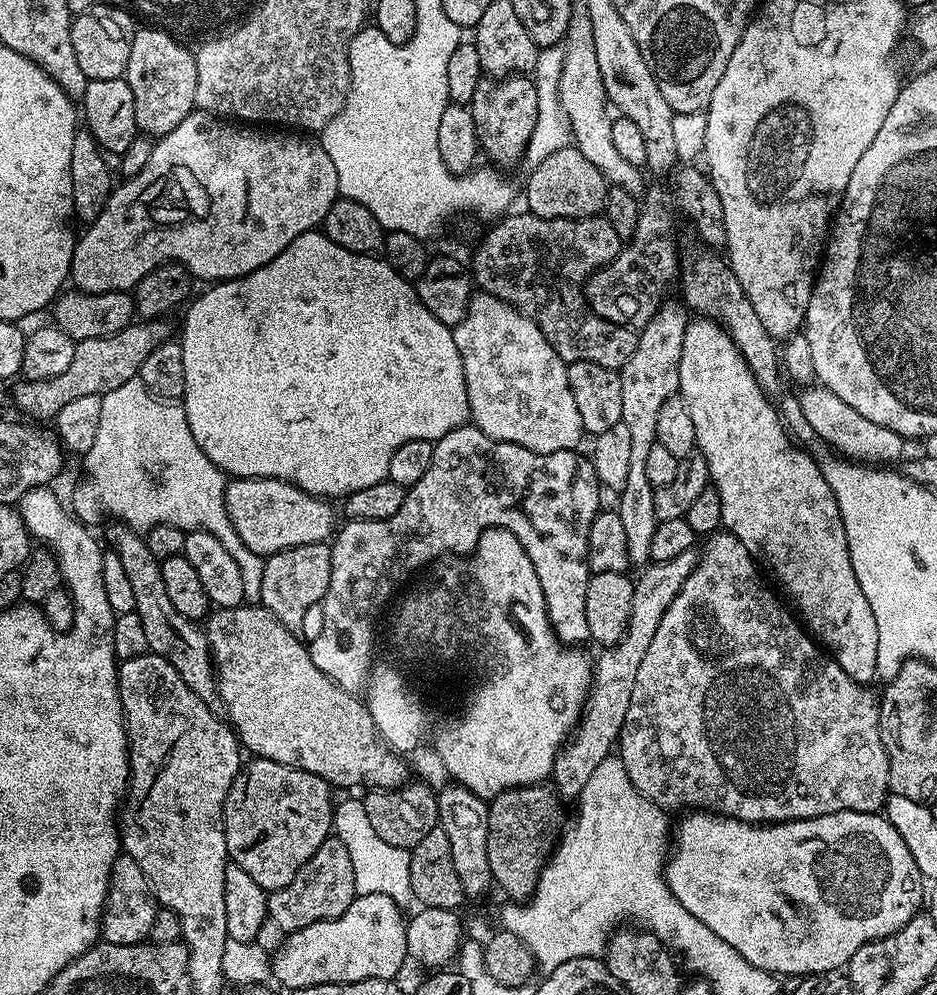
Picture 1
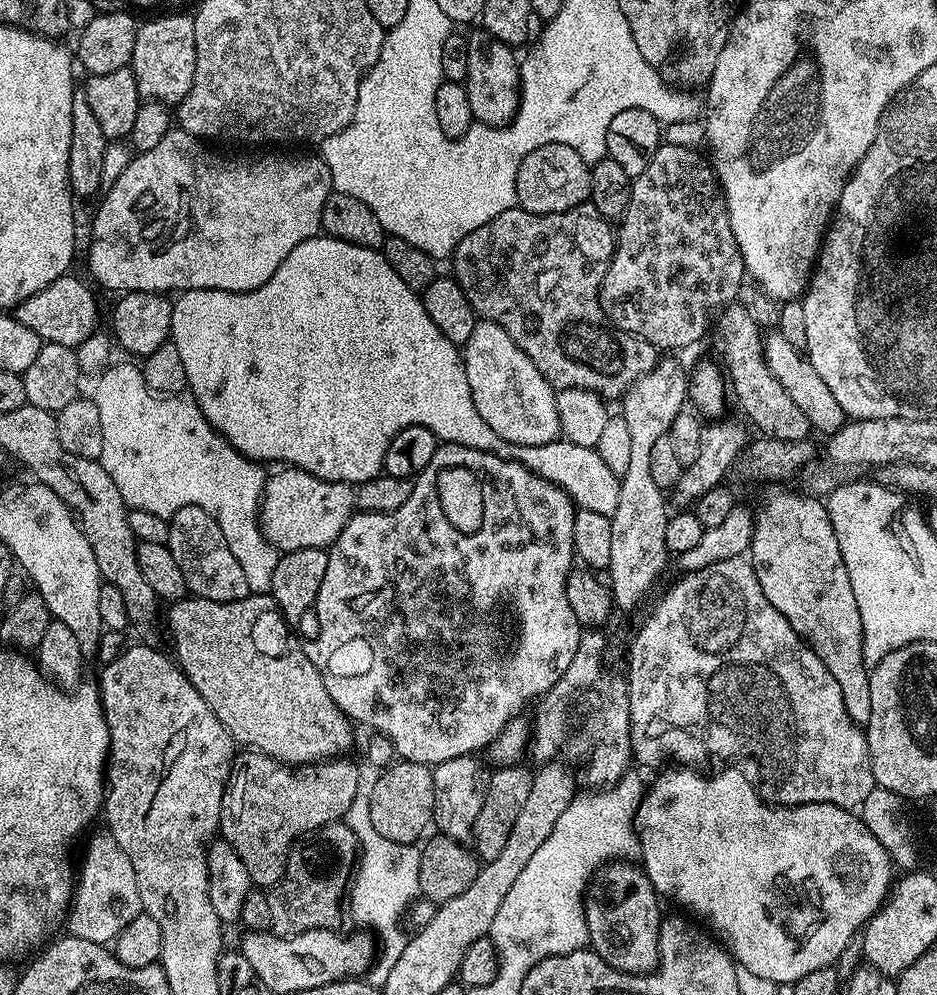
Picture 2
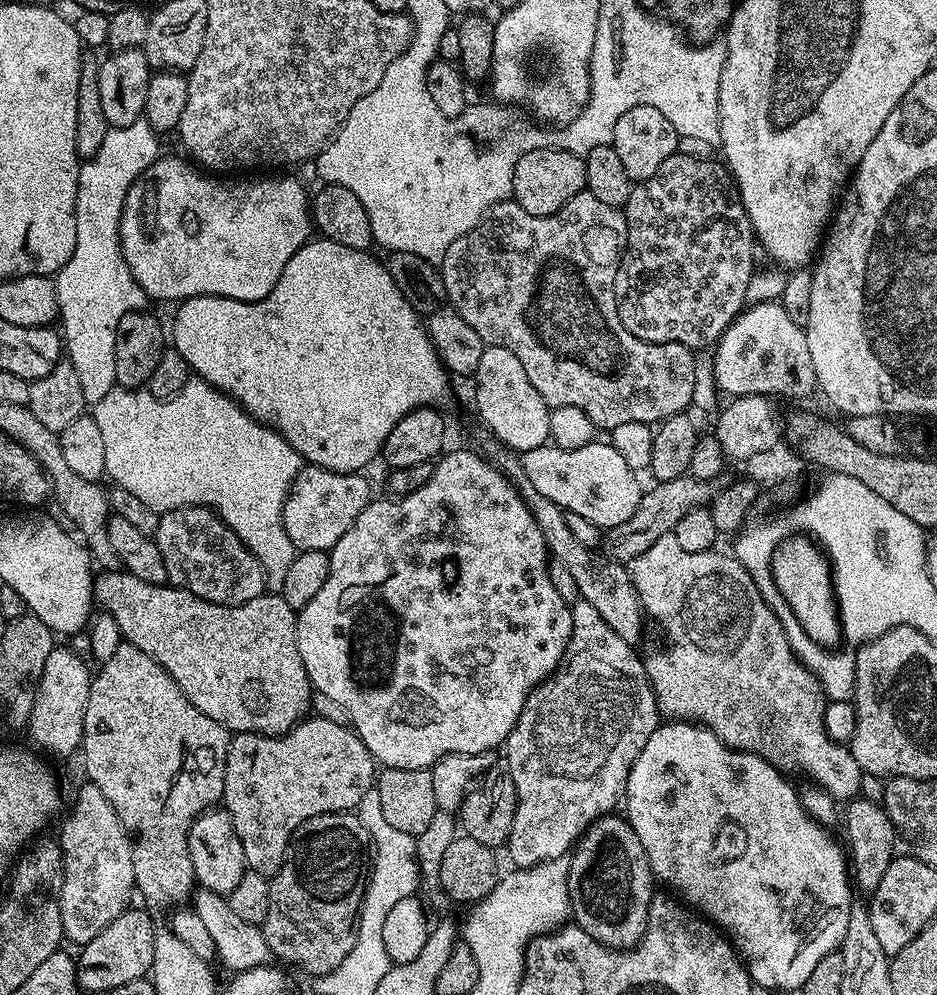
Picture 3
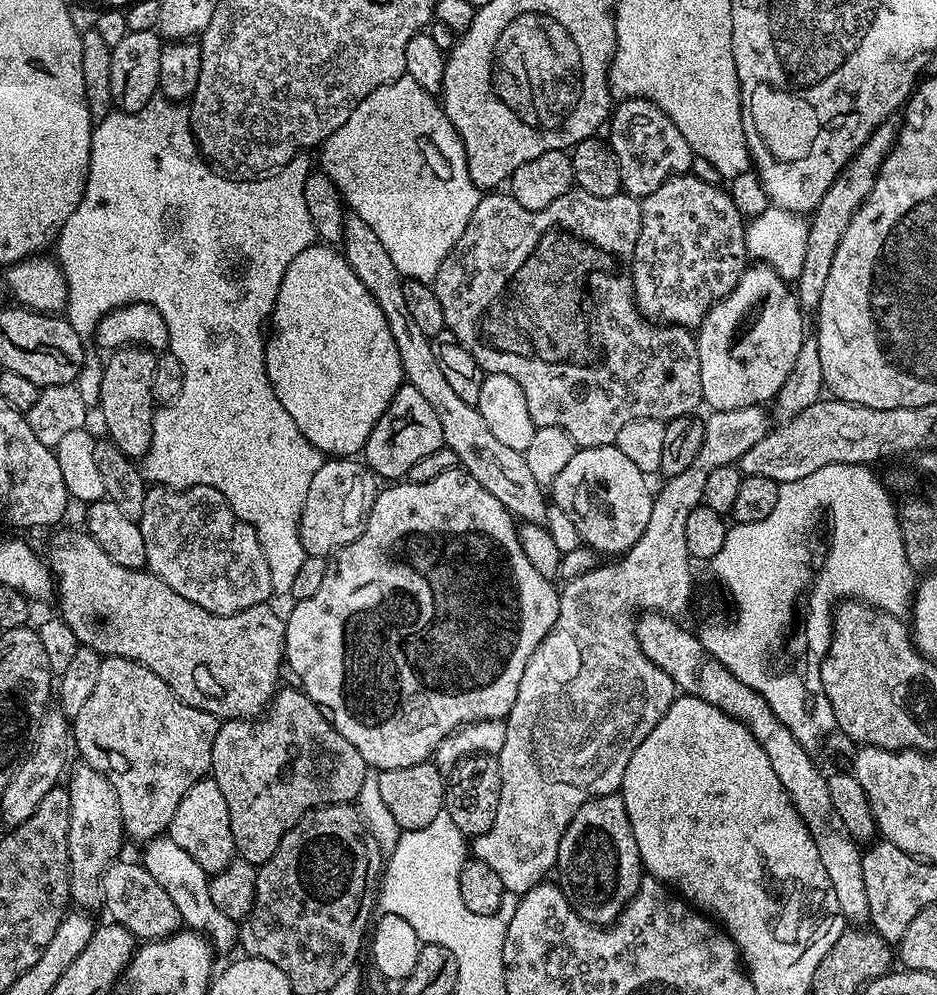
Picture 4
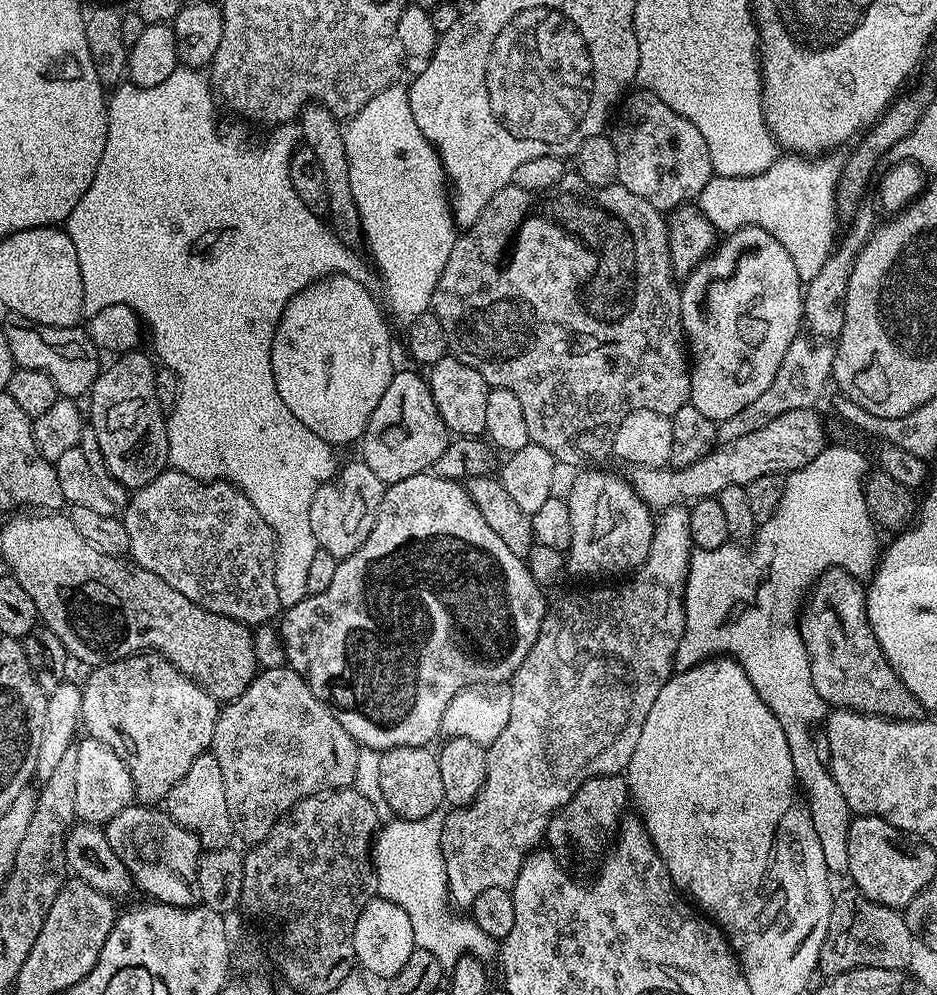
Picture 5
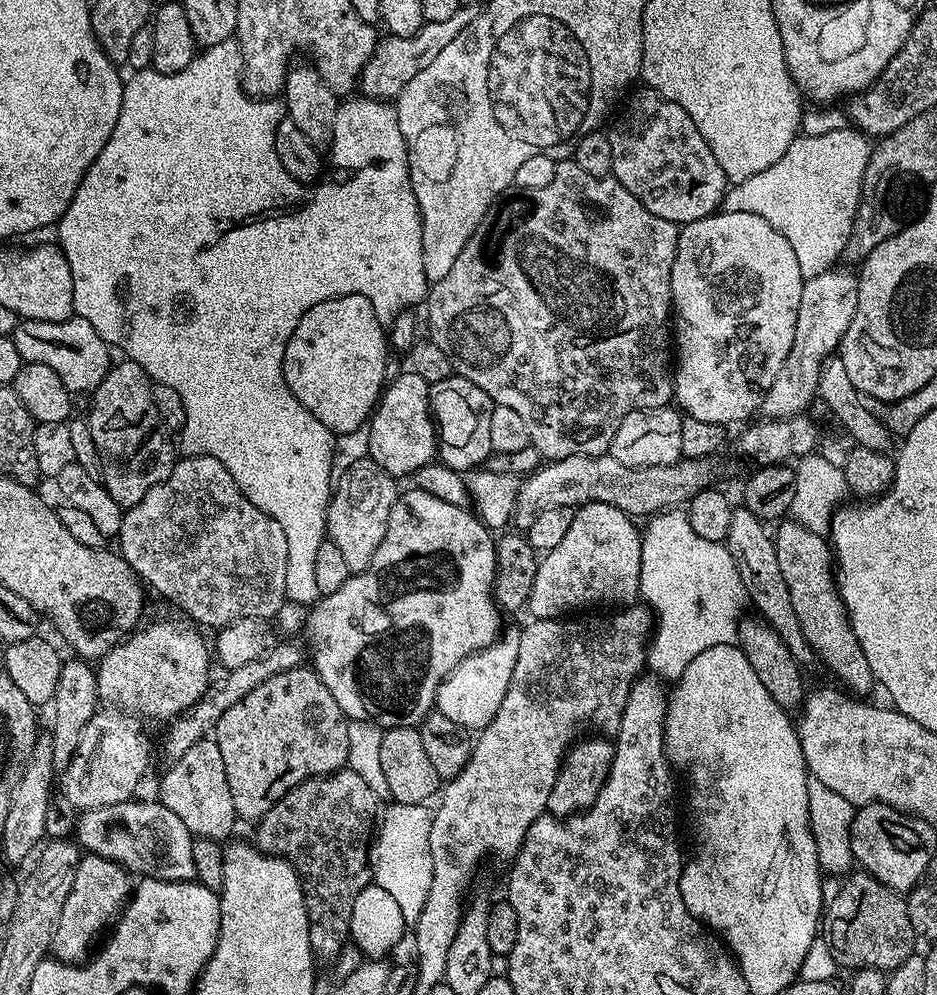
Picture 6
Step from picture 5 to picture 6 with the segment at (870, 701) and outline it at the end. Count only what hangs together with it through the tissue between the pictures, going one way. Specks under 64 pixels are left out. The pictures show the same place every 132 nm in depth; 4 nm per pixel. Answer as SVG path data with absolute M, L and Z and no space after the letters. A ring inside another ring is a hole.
M791 518L777 523L775 528L774 543L778 554L778 566L782 570L782 578L786 578L786 590L790 590L790 602L794 606L794 614L798 614L798 626L802 626L802 634L806 634L806 642L812 647L815 659L821 660L841 680L839 683L849 693L864 694L860 692L870 691L871 688L874 688L870 662L866 662L866 654L862 654L858 640L854 638L848 611L845 610L844 604L840 600L840 592L836 589L834 560L829 541L821 533L811 532Z

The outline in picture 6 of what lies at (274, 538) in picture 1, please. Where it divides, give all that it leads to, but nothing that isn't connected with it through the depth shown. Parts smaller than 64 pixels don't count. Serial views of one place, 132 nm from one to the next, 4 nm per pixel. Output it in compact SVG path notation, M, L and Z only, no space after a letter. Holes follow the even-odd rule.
M363 459L354 461L341 476L338 476L332 489L332 499L326 504L326 508L328 508L327 539L332 540L334 546L338 546L338 551L342 553L348 571L352 574L366 570L366 566L370 566L370 558L374 558L374 550L378 550L378 545L386 536L386 522L390 522L390 510L398 495L397 481L393 477L387 476L372 459Z

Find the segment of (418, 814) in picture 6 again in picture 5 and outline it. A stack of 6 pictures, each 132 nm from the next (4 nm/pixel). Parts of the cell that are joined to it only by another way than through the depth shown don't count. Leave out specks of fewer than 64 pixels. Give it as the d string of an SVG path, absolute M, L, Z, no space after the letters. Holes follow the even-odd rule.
M435 812L417 820L392 818L389 821L385 828L383 825L379 829L374 840L374 871L379 899L394 902L406 910L410 927L414 929L416 946L430 950L430 954L438 958L441 969L451 970L458 958L466 955L481 958L488 958L491 952L493 955L494 941L478 930L472 919L452 916L440 845L444 816Z

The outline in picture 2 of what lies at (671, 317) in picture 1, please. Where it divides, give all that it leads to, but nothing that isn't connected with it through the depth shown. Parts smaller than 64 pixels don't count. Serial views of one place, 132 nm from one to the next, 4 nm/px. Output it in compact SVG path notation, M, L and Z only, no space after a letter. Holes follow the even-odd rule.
M660 358L657 359L656 366L646 374L642 374L642 378L638 378L622 398L622 405L624 404L622 415L630 430L630 467L626 470L626 474L620 477L618 510L614 512L611 520L613 546L610 549L610 562L606 569L606 574L610 576L608 585L612 590L613 603L619 611L620 609L632 609L644 594L649 592L663 572L667 560L670 560L670 553L665 542L666 522L669 518L670 508L666 503L665 489L658 487L654 482L654 477L650 474L650 453L654 451L658 438L671 433L674 418L678 418L678 414L685 411L686 401L689 399L689 379L689 373L680 369L678 361Z

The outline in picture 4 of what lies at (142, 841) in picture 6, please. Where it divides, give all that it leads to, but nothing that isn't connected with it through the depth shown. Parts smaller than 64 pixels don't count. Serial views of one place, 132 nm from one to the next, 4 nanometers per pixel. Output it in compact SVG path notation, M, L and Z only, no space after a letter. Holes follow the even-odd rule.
M166 834L147 841L143 848L142 863L145 870L158 881L162 890L166 890L166 894L170 894L174 906L178 906L181 921L191 931L204 936L217 953L228 952L232 947L235 949L240 938L240 929L237 921L226 918L226 914L222 914L222 910L214 906L208 885L209 873L204 872L202 866L198 866L198 862L194 862L194 858L190 858L190 854L186 854L186 850L182 850L182 846L178 846L178 842L174 842Z

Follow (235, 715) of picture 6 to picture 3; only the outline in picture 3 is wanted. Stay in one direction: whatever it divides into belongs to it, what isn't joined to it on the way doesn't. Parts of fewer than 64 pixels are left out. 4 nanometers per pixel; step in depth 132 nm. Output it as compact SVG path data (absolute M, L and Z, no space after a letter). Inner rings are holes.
M309 715L283 736L235 733L228 742L222 804L228 809L234 830L238 830L242 854L246 854L249 869L269 878L275 876L288 852L290 838L302 822L331 812L352 812L374 787L377 775L378 765L370 750L366 750L362 738L347 723L339 724L324 716Z

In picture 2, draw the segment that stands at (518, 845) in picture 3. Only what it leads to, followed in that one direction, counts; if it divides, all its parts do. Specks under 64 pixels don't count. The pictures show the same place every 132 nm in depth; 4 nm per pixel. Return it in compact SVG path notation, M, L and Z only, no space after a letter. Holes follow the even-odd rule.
M588 630L581 635L580 645L574 654L574 662L554 682L549 692L539 697L536 717L530 720L530 756L539 762L552 762L557 759L559 752L567 748L577 748L588 755L589 785L604 786L618 779L629 771L633 763L632 743L630 742L630 698L628 697L628 682L623 675L611 672L604 665L604 636L603 631Z

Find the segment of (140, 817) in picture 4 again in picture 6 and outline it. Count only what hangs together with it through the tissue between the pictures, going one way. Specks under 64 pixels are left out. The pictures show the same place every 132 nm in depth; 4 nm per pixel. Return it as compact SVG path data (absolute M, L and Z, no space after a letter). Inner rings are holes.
M179 619L145 623L100 657L95 669L101 701L109 700L109 705L119 706L133 717L171 722L202 698L210 683L210 648L204 645L205 633L193 621Z

